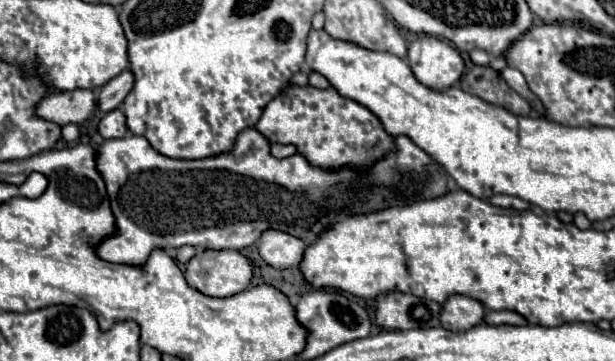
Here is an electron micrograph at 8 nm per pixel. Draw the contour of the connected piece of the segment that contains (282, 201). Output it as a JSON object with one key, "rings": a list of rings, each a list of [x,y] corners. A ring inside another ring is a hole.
{"rings":[[[248,127],[244,131],[238,133],[236,137],[236,143],[234,147],[228,151],[228,153],[220,153],[220,155],[212,155],[212,157],[204,157],[204,159],[172,159],[172,157],[166,157],[162,153],[158,153],[154,147],[150,147],[148,139],[142,137],[142,135],[126,135],[126,137],[120,137],[120,139],[106,139],[102,145],[96,147],[96,167],[98,167],[98,173],[102,175],[104,183],[106,183],[106,191],[108,191],[108,197],[110,197],[110,209],[112,209],[112,215],[116,219],[116,231],[114,235],[102,239],[98,245],[96,245],[96,255],[108,263],[118,263],[118,265],[134,265],[134,267],[142,267],[146,263],[146,259],[150,257],[152,249],[166,249],[166,247],[172,247],[172,249],[178,249],[178,247],[184,247],[184,245],[192,245],[192,247],[204,247],[204,249],[246,249],[250,245],[254,245],[260,235],[266,231],[266,229],[276,229],[276,231],[284,231],[284,233],[290,233],[302,241],[308,241],[308,243],[314,243],[318,241],[318,237],[332,227],[332,223],[336,221],[342,221],[346,217],[354,217],[354,215],[368,215],[368,213],[374,213],[374,211],[382,211],[382,209],[388,209],[388,207],[396,207],[396,205],[410,205],[410,203],[416,203],[416,201],[424,201],[424,199],[436,199],[436,197],[442,197],[448,193],[448,175],[444,171],[442,165],[438,165],[426,151],[422,151],[410,137],[406,135],[398,135],[394,137],[394,149],[388,151],[382,159],[378,159],[374,165],[370,165],[368,169],[364,171],[354,171],[350,167],[342,167],[338,171],[326,171],[322,167],[314,167],[306,161],[304,155],[300,153],[294,153],[290,157],[284,157],[284,159],[276,159],[270,155],[270,141],[258,133],[256,129]]]}

